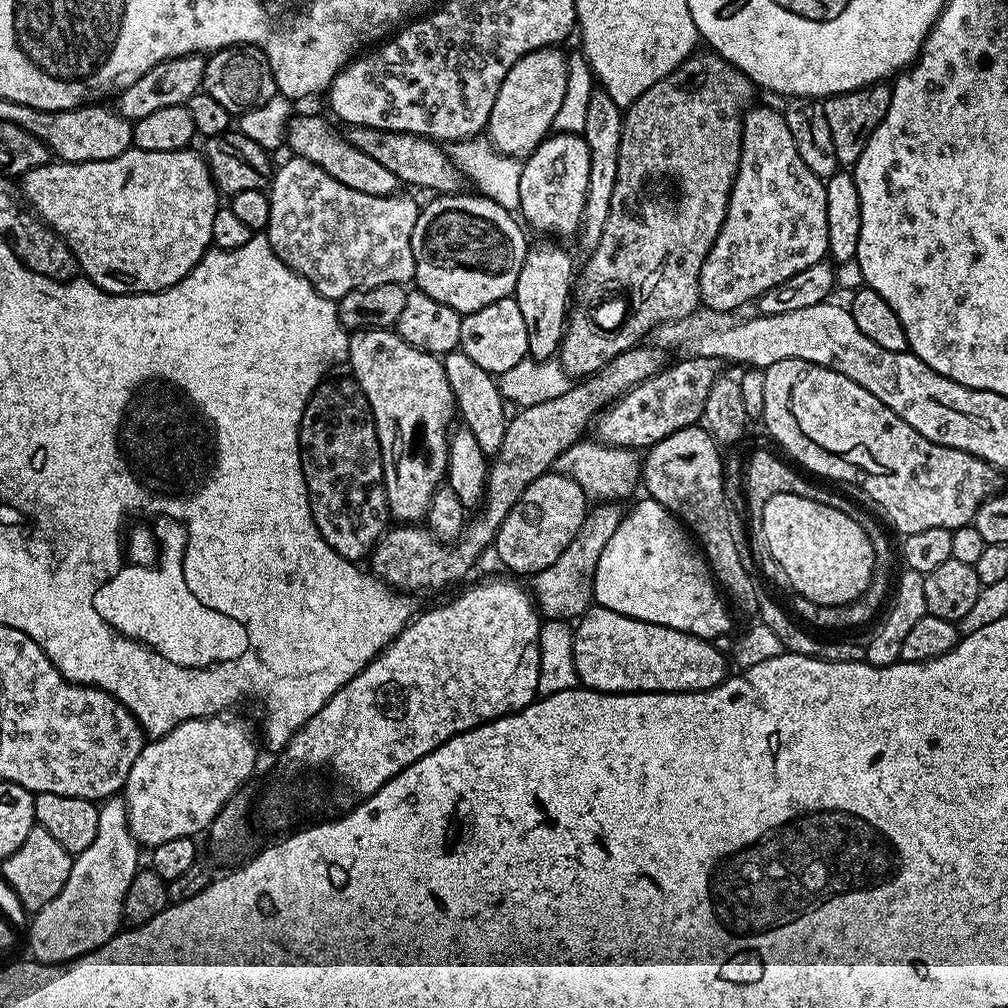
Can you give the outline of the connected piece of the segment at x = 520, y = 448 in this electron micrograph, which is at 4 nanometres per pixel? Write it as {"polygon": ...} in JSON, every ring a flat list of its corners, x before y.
{"polygon":[[637,346,618,354,601,372,575,383,561,397,519,409,509,419,506,438,502,438,502,446,488,464,487,488,482,507,475,513,477,516,473,520,471,517,467,521,459,539,449,546,436,540,427,527,417,526,412,522,389,527,380,537,380,541,372,547,372,575,384,581,389,588,404,594,436,592,439,588,448,588,451,584,458,583,475,566,476,559,487,548,489,551,495,545,498,530,502,522,506,522,506,514,510,514,514,502,522,498,526,486,530,486,534,478,549,471,555,459,568,447,585,439,587,432,584,431,593,427,596,417,609,404,619,400,634,386,646,382,646,378,654,378,654,374,666,367,665,349,644,347]]}

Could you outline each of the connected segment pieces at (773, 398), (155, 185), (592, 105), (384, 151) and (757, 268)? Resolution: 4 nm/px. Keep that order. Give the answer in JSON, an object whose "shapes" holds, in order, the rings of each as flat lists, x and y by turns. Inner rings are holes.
{"shapes":[[[779,360,763,371,765,410,762,424,768,427,769,434,789,452,787,455,801,469,809,468,804,470,817,472,828,480,845,480,861,488,888,515,887,523,892,523,901,537,934,526,953,529,973,523,978,506,1001,491,1002,476,993,464,969,452,930,442,930,438,918,434,914,426,898,418,890,406,878,402,870,390,846,378,846,374,805,360]],[[133,146,122,154,118,154,118,158,113,160,82,162,81,164,49,162,23,173,22,196,34,209,36,215,68,243,68,249,74,253,76,261,80,264,80,272,92,283,97,284,103,292,112,292,115,296,126,296,142,292,161,292,170,286,174,286,182,278,189,276,205,252,213,247,214,214,217,208,221,207,222,196,221,193,216,191,216,184,212,180,212,174,208,171,208,164,204,161,203,155,199,151,192,151,147,152]],[[603,90,589,91,582,135,590,150,590,174,578,233,578,241,585,250,598,246,598,238,602,238,602,230,606,230,606,218,610,218,610,198,614,198,614,182,618,182,618,146,623,125,622,108,611,100,610,94]],[[353,124,347,129,346,139,362,154,370,154,370,158,378,158,381,166,386,166,390,174,400,180,401,185,413,184,416,188,429,188,432,194,456,194,461,191,462,177,456,165,452,163,449,153,444,152,439,143,427,136,415,136,409,132,387,132,381,128,367,128,361,124]],[[753,106,744,113,744,129,740,139,740,161,728,199,726,218,720,227,712,249,702,262,700,298,708,306,751,305,770,286,794,278,798,270,814,266,829,255,826,222,825,181,816,176,798,158,794,138,783,115,772,108]]]}

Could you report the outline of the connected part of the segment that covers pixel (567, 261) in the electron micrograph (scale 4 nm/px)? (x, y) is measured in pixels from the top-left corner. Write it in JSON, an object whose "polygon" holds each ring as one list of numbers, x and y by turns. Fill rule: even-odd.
{"polygon":[[548,244,529,247,528,256,518,274,514,298,518,302,518,310,522,310,522,318,526,318,528,356,534,360,548,360,559,353,573,288,572,260,566,249,551,248]]}

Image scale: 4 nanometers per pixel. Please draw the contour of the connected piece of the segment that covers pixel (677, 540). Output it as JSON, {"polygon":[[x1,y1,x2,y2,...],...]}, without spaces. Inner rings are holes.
{"polygon":[[651,498,643,499,644,500,638,501,632,509,629,507,627,511,625,511,618,530,614,530,614,535,611,536,610,542,606,542,606,546,598,558,596,573,592,576,592,596,594,597,595,603,599,605,599,607,605,608,606,610,614,610,623,616,629,616,635,620,650,622,658,626,666,626,679,632,688,632,691,636,697,636,703,640,715,641,717,636,731,633,733,631,731,629,732,616,728,613,729,605,726,603,725,597,722,595,721,589,716,583,716,577,713,576,712,569,709,568,707,560,704,559,703,552,701,552,699,547,694,543,693,537,690,535,688,529,677,520,674,513,670,510,666,510,666,506,662,506]]}

